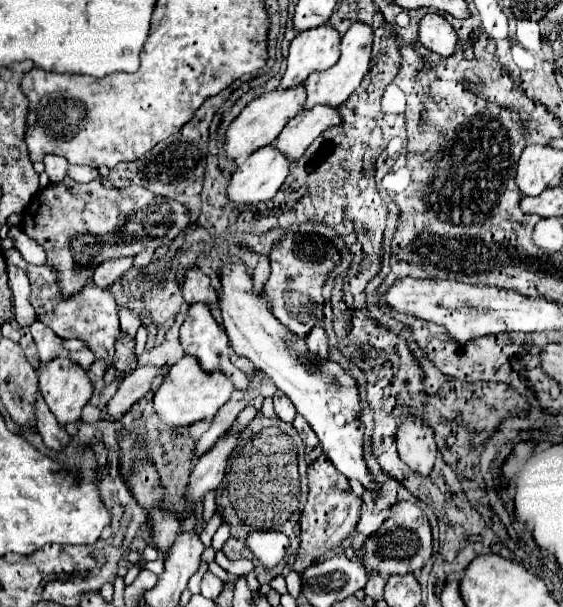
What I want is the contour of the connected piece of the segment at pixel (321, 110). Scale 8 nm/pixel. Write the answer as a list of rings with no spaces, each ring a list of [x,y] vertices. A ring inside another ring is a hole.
[[[315,106],[311,112],[301,112],[283,128],[283,132],[275,140],[275,148],[283,152],[289,162],[297,162],[309,144],[329,126],[339,124],[337,108],[333,106]]]

